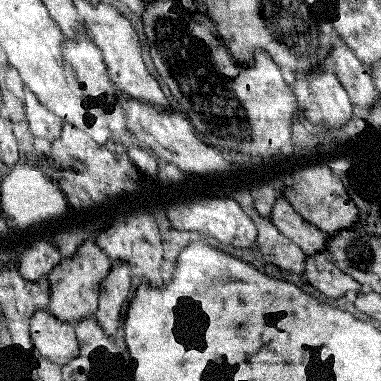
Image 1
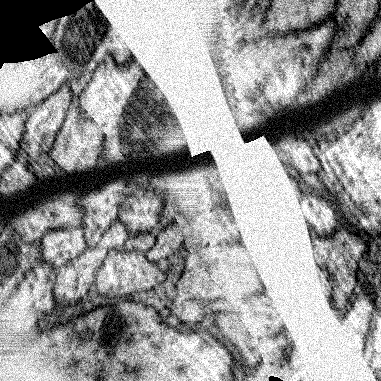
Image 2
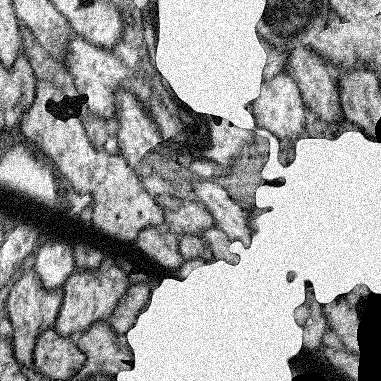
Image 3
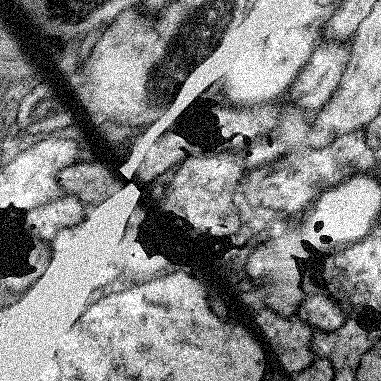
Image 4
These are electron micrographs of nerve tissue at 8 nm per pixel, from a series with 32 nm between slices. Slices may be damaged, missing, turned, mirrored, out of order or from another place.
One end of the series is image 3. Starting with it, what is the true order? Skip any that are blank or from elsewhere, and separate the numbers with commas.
3, 2, 1, 4

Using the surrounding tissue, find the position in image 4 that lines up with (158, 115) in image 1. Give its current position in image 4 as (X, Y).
(247, 106)

